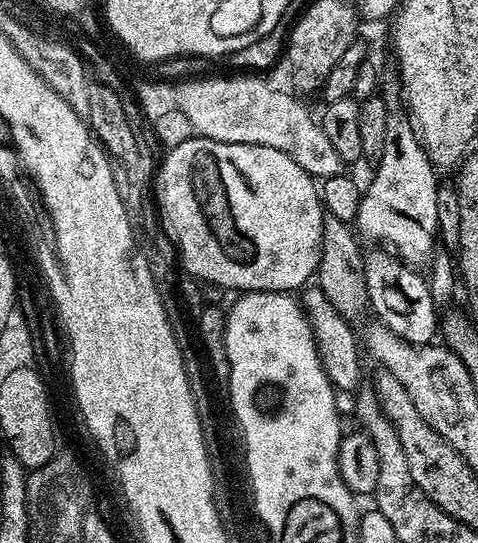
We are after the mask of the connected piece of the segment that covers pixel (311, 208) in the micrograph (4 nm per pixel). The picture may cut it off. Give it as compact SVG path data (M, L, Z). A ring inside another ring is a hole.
M193 136L186 144L173 146L165 154L168 155L164 163L158 166L159 221L163 233L180 242L188 268L195 271L201 283L235 292L296 292L313 281L322 256L326 211L320 200L317 179L286 156L286 152Z

